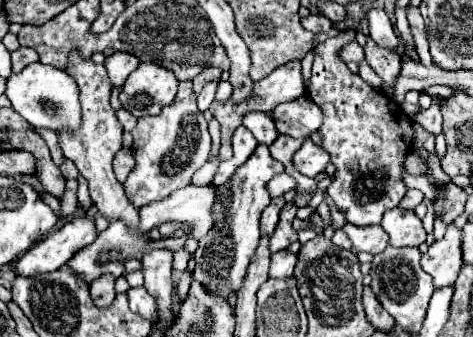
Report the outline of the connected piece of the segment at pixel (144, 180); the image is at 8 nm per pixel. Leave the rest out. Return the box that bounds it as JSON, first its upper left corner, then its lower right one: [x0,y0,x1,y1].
[124,81,212,207]

